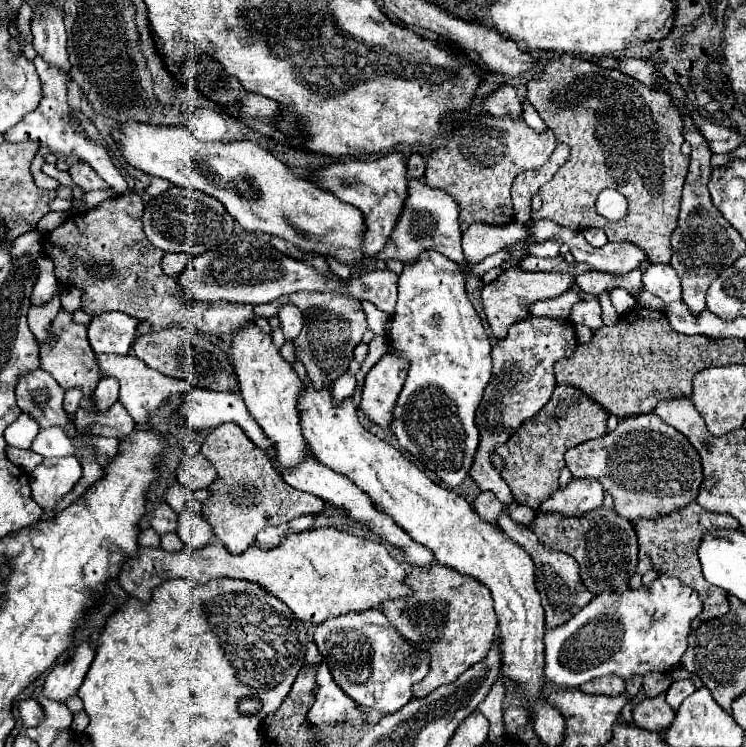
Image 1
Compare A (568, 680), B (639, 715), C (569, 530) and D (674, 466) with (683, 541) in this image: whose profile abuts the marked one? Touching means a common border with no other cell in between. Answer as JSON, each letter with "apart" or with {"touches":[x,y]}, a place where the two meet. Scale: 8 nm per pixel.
{"A":{"touches":[690,588]},"B":"apart","C":{"touches":[638,545]},"D":{"touches":[665,515]}}

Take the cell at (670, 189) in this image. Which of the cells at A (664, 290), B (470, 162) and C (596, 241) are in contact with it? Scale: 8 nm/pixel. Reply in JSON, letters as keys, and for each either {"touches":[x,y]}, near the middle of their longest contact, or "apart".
{"A":{"touches":[660,262]},"B":{"touches":[553,133]},"C":{"touches":[598,228]}}

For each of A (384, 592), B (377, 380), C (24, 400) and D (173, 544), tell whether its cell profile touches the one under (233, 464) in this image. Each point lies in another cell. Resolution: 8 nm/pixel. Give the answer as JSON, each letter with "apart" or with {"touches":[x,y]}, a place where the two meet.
{"A":{"touches":[229,550]},"B":"apart","C":"apart","D":"apart"}

